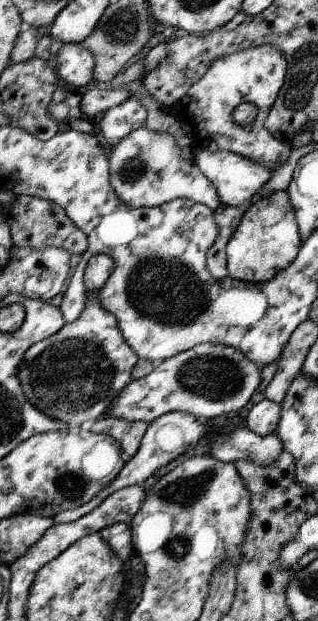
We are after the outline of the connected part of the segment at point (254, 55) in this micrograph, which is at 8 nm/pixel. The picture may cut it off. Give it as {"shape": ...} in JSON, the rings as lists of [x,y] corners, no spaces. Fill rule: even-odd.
{"shape":[[[261,45],[255,49],[243,49],[231,55],[223,55],[221,59],[216,59],[211,63],[211,67],[205,70],[205,75],[190,87],[189,92],[181,98],[170,111],[178,120],[181,128],[184,130],[188,141],[195,144],[197,149],[208,151],[226,150],[237,153],[237,155],[246,156],[247,159],[253,159],[255,163],[265,163],[272,171],[279,165],[283,165],[291,153],[292,147],[282,140],[274,139],[269,129],[265,127],[265,119],[269,114],[272,104],[277,100],[277,95],[285,83],[287,61],[283,57],[283,51],[273,45]],[[239,103],[255,103],[257,105],[257,117],[249,125],[237,125],[233,121],[233,113],[236,112]]]}

